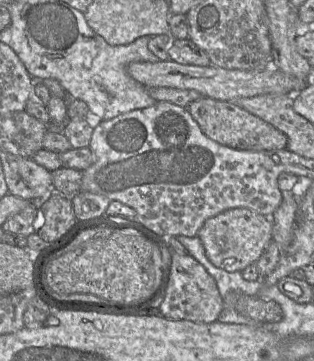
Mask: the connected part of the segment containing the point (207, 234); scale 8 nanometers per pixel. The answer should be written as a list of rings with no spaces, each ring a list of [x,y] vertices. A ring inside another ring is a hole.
[[[232,208],[207,219],[197,233],[209,261],[228,272],[241,272],[254,264],[272,240],[272,221],[248,208]]]

